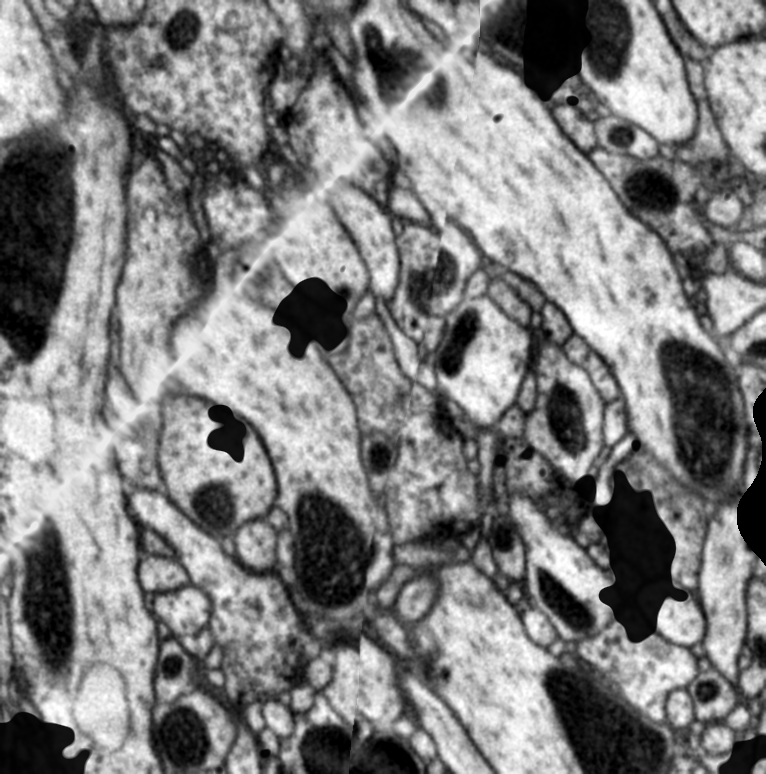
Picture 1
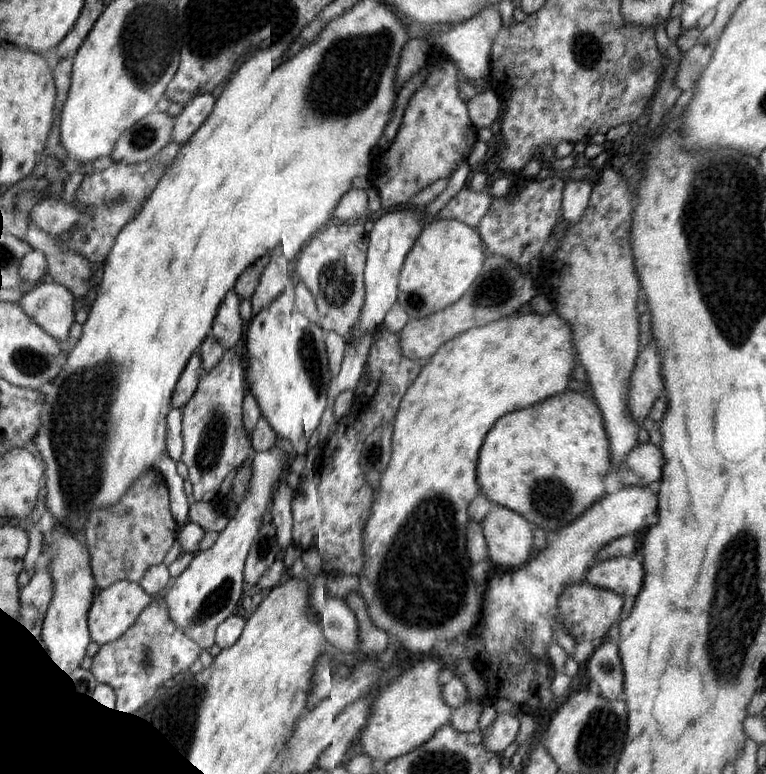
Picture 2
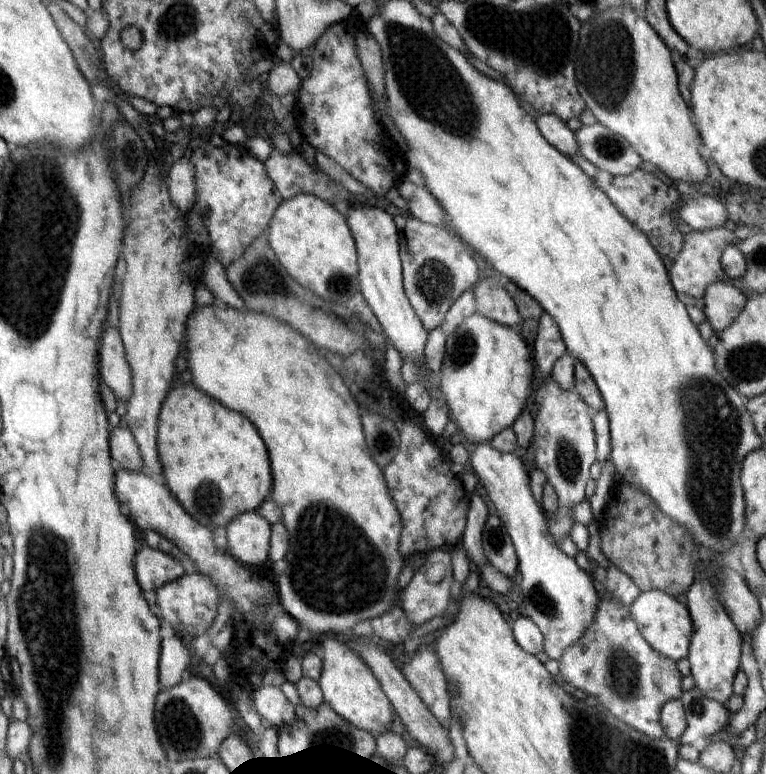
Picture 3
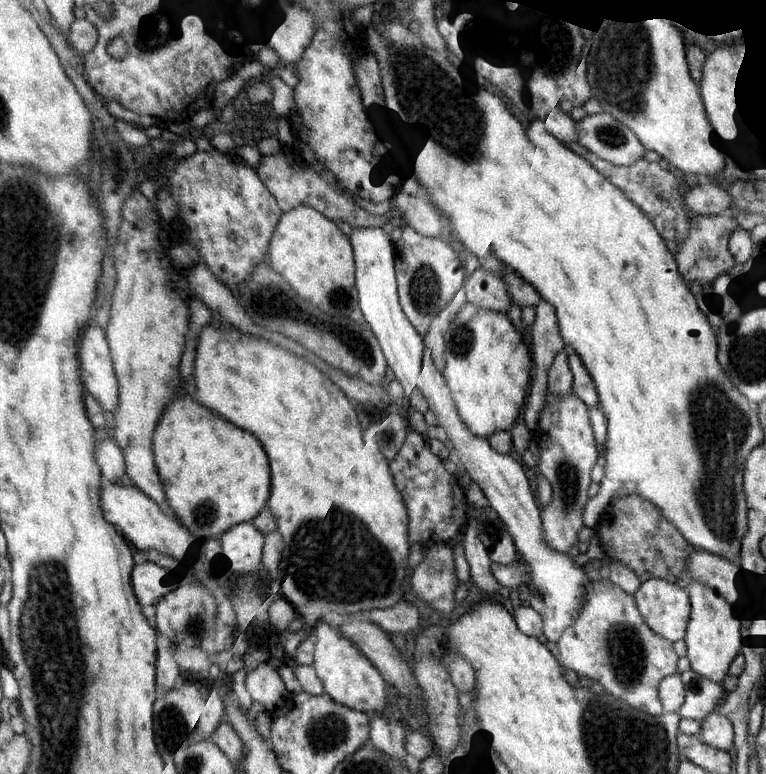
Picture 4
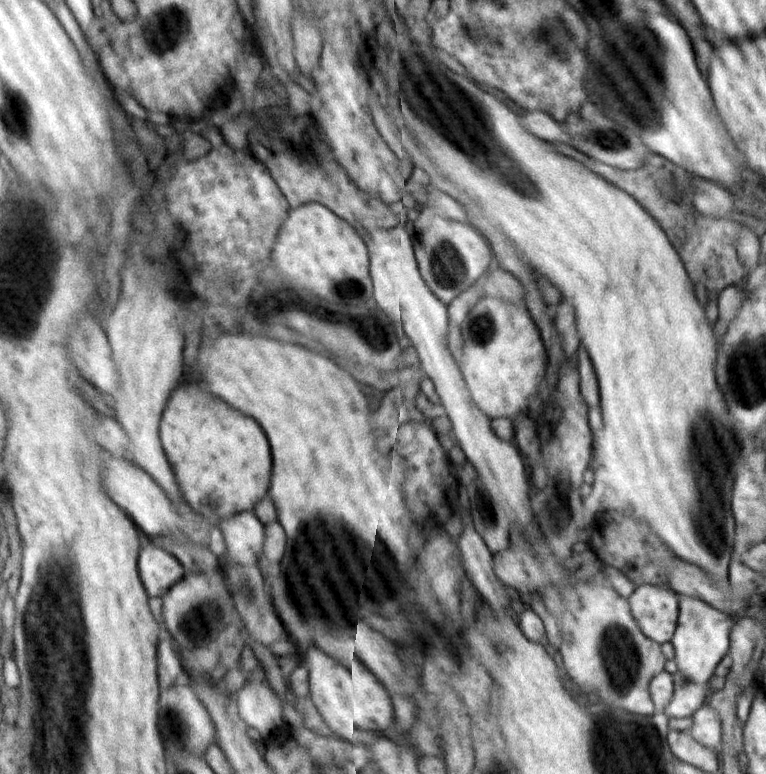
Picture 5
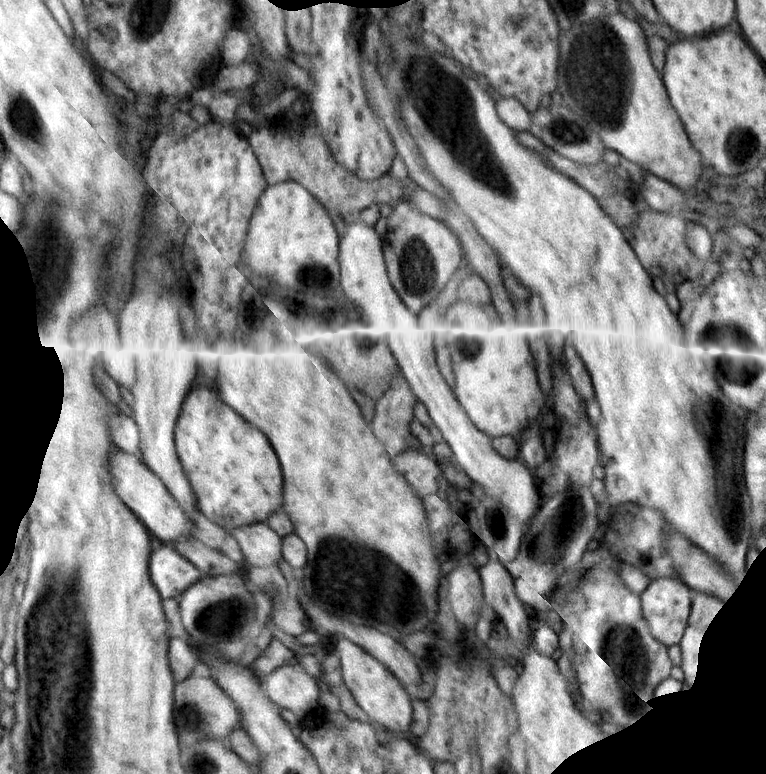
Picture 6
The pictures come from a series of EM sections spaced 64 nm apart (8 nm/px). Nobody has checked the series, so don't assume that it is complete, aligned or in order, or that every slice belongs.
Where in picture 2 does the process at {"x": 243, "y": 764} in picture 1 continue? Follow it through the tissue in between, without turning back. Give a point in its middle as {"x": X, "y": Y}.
{"x": 540, "y": 773}

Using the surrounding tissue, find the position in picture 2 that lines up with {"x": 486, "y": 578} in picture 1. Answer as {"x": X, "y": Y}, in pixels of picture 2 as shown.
{"x": 275, "y": 591}

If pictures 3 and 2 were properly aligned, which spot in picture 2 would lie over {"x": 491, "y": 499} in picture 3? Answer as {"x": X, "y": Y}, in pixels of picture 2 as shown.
{"x": 271, "y": 501}

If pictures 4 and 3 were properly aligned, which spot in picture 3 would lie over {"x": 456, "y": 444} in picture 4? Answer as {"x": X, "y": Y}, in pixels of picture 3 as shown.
{"x": 460, "y": 444}

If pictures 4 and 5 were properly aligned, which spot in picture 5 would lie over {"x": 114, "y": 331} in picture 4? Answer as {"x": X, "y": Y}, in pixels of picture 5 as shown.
{"x": 117, "y": 333}

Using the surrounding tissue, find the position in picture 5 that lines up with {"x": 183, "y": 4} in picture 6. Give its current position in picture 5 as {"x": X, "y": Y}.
{"x": 194, "y": 23}

